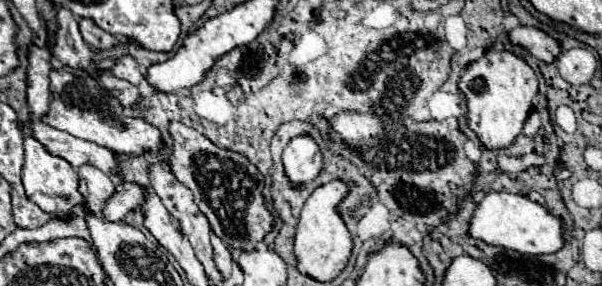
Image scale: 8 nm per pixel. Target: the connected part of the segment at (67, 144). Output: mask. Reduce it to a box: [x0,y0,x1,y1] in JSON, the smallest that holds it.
[19,120,119,174]

